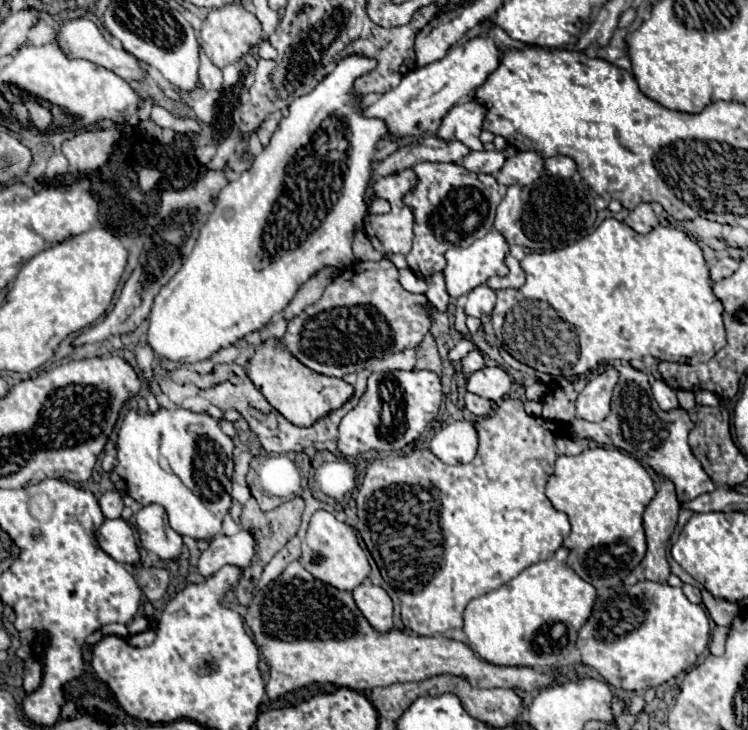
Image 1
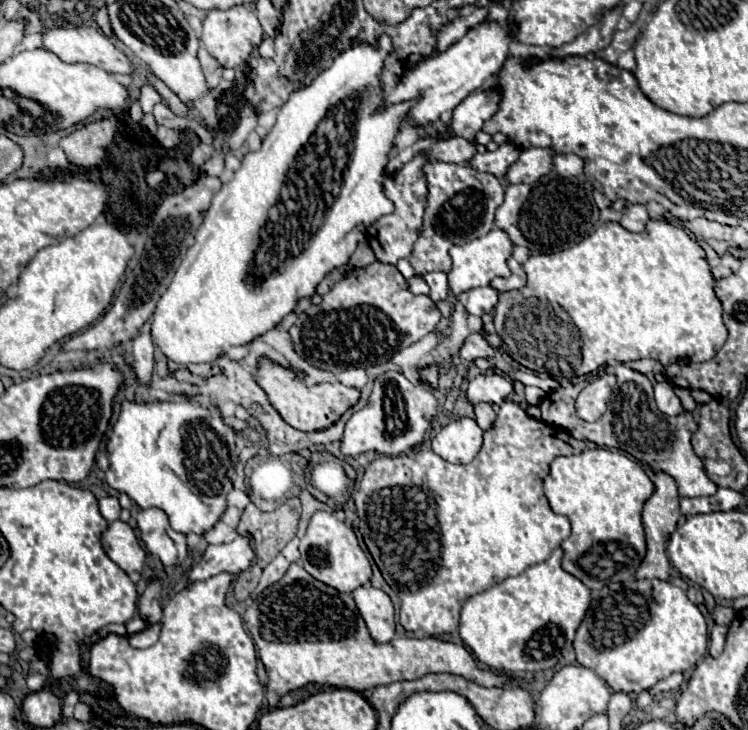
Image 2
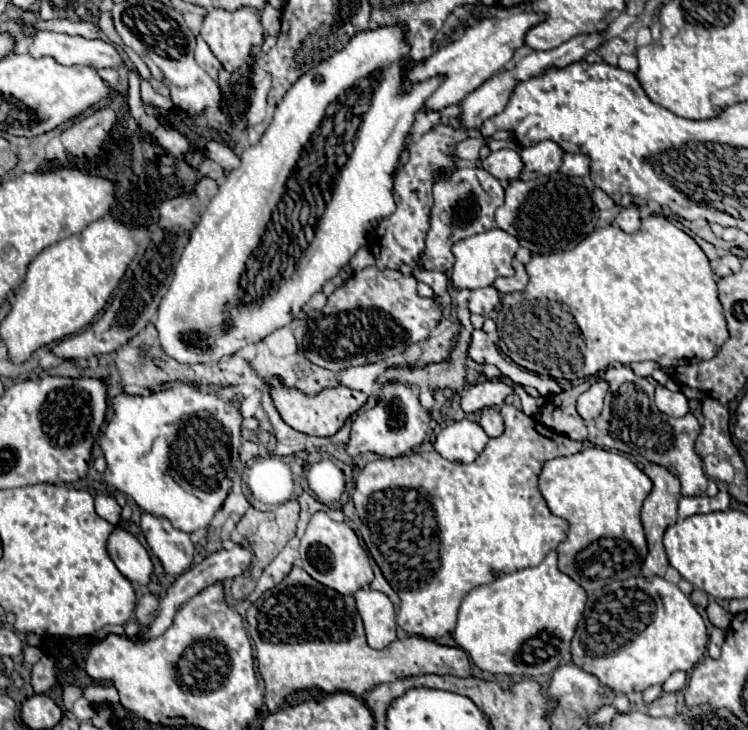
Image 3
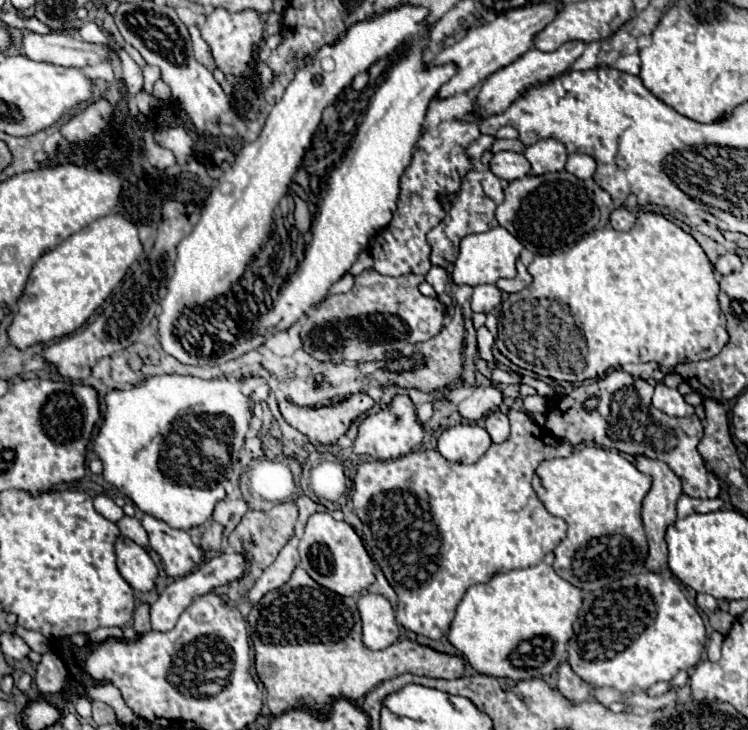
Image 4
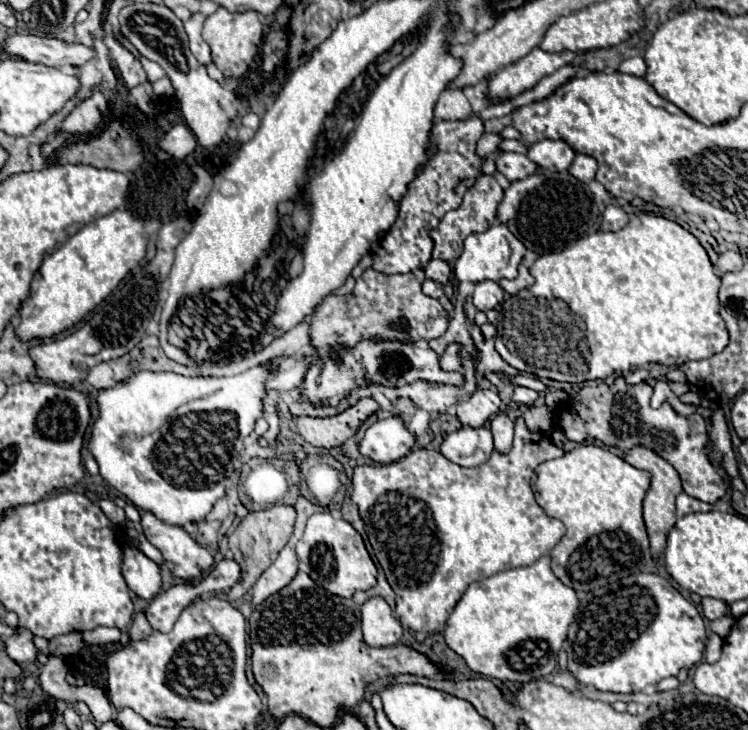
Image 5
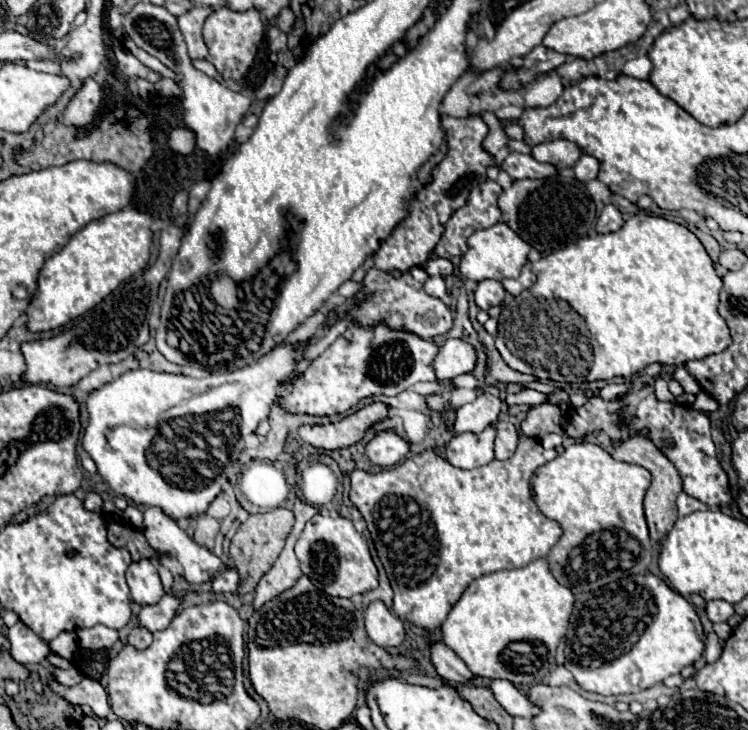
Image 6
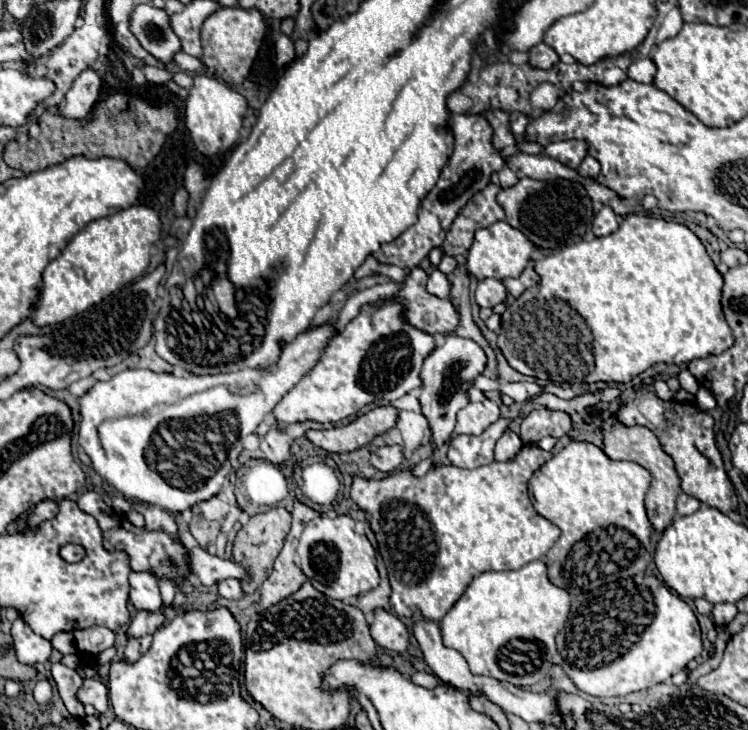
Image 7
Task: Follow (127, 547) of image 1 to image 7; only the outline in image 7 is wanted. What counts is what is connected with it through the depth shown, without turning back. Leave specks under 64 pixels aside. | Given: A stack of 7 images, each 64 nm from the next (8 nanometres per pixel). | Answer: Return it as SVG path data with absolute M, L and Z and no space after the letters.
M130 572L130 600L138 610L158 612L162 608L158 578L148 572Z

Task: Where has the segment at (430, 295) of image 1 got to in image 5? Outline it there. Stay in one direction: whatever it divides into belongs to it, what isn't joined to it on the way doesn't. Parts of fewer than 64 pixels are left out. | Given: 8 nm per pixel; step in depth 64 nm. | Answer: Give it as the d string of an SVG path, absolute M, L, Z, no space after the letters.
M430 260L428 266L424 268L424 272L426 272L426 278L438 280L442 284L446 284L450 280L450 276L452 276L452 270L450 270L448 262L444 262L444 260Z

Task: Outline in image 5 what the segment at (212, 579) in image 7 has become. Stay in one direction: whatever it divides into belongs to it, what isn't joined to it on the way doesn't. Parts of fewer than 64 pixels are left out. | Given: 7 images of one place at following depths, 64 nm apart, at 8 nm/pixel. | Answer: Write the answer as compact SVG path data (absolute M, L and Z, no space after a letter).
M144 512L140 524L146 540L162 552L164 560L176 564L176 568L172 570L174 576L188 582L204 576L204 572L212 568L214 554L192 540L184 528L166 524L152 512Z

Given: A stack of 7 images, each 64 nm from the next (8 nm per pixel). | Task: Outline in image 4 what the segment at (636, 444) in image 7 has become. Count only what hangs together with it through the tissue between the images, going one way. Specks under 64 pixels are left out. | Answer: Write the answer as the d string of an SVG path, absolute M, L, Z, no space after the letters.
M634 456L634 466L640 472L652 476L652 488L642 502L642 520L644 520L644 528L646 528L646 536L648 536L648 544L650 544L650 554L648 554L646 566L650 570L660 570L666 566L666 554L668 554L664 534L666 534L666 528L676 522L676 500L682 494L682 484L680 484L680 478L672 472L672 468L660 460L652 460L646 456Z

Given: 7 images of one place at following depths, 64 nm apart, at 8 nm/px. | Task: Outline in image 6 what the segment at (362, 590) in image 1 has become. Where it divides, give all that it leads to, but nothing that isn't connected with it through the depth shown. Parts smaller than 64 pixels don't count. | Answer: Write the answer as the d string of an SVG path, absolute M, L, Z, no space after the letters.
M372 602L364 612L364 620L366 620L366 632L374 644L382 648L402 646L406 638L404 624L382 602Z

